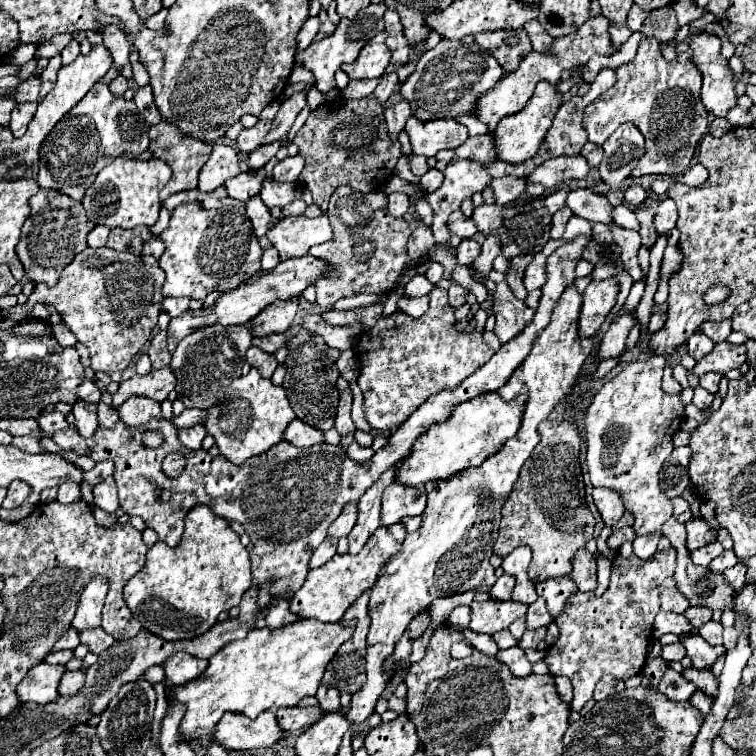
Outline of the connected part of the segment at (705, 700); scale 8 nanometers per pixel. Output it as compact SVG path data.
M698 689L698 691L696 691L696 693L694 693L694 695L692 695L688 701L690 701L690 705L692 705L692 707L700 709L700 713L704 713L704 717L708 715L710 705L712 705L712 699L710 699L710 697L708 697L704 691L700 691L700 689Z

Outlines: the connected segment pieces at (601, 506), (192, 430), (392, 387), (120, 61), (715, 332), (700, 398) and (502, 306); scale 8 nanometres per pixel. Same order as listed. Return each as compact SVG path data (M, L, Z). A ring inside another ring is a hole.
M594 489L594 505L598 507L602 521L610 527L616 525L620 521L620 517L624 515L622 499L612 489Z
M194 425L188 429L178 429L178 437L186 449L200 449L202 439L206 437L206 427L204 425Z
M434 285L428 297L430 305L422 317L414 319L400 309L390 317L380 315L376 325L364 331L356 343L360 363L356 381L364 395L364 417L374 429L394 431L430 395L458 387L464 377L474 373L494 353L482 341L488 317L484 309L480 308L475 314L473 332L460 333L456 331L454 309L448 305L448 291Z
M108 25L104 31L104 45L106 49L110 51L112 59L114 59L114 65L118 67L124 67L128 65L128 53L130 53L130 43L126 39L126 35L116 27L116 25Z
M706 321L700 331L710 337L714 343L720 343L720 341L726 341L726 337L730 335L730 321Z
M696 387L696 389L694 389L694 399L692 399L692 403L694 403L698 409L710 407L712 399L714 399L714 395L710 395L706 389L702 389L702 387Z
M506 281L498 283L494 289L494 311L496 311L496 327L494 333L498 335L500 343L510 341L516 337L526 323L532 321L534 309L528 309L520 299L512 295Z

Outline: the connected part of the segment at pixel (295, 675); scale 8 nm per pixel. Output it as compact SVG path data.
M298 619L278 629L252 629L244 639L224 645L214 657L210 657L208 669L194 681L174 687L176 701L186 703L186 711L180 724L180 733L186 739L208 737L216 721L226 711L244 713L256 719L266 709L298 705L306 695L316 695L326 665L336 651L352 635L352 625L344 623L320 623L316 619Z

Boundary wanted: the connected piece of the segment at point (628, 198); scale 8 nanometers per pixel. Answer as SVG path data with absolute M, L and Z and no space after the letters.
M632 185L632 187L628 187L626 191L624 191L624 201L628 203L628 205L638 205L638 203L642 203L646 199L646 191L640 187L640 185Z

